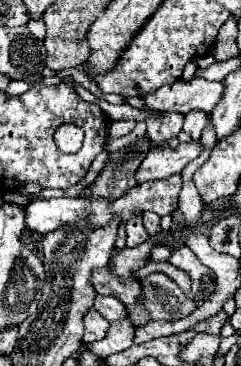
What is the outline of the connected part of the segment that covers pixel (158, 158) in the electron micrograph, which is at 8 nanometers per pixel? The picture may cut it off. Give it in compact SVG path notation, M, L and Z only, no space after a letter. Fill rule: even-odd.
M189 142L189 144L179 144L177 148L165 148L157 146L149 150L145 160L135 172L137 184L143 184L147 180L157 180L157 178L169 178L171 174L181 172L189 160L197 158L201 152L201 144Z

